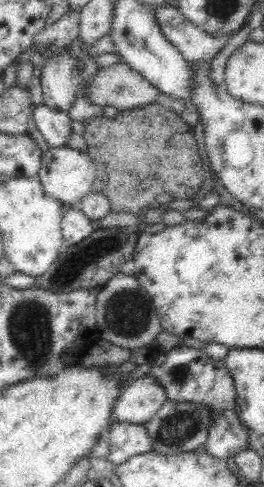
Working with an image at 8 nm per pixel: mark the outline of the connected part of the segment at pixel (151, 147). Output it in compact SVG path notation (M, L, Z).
M154 102L120 110L114 118L98 114L83 125L86 152L97 169L93 191L106 196L112 213L130 213L142 218L151 209L171 201L190 200L201 189L204 170L193 126L179 112Z

